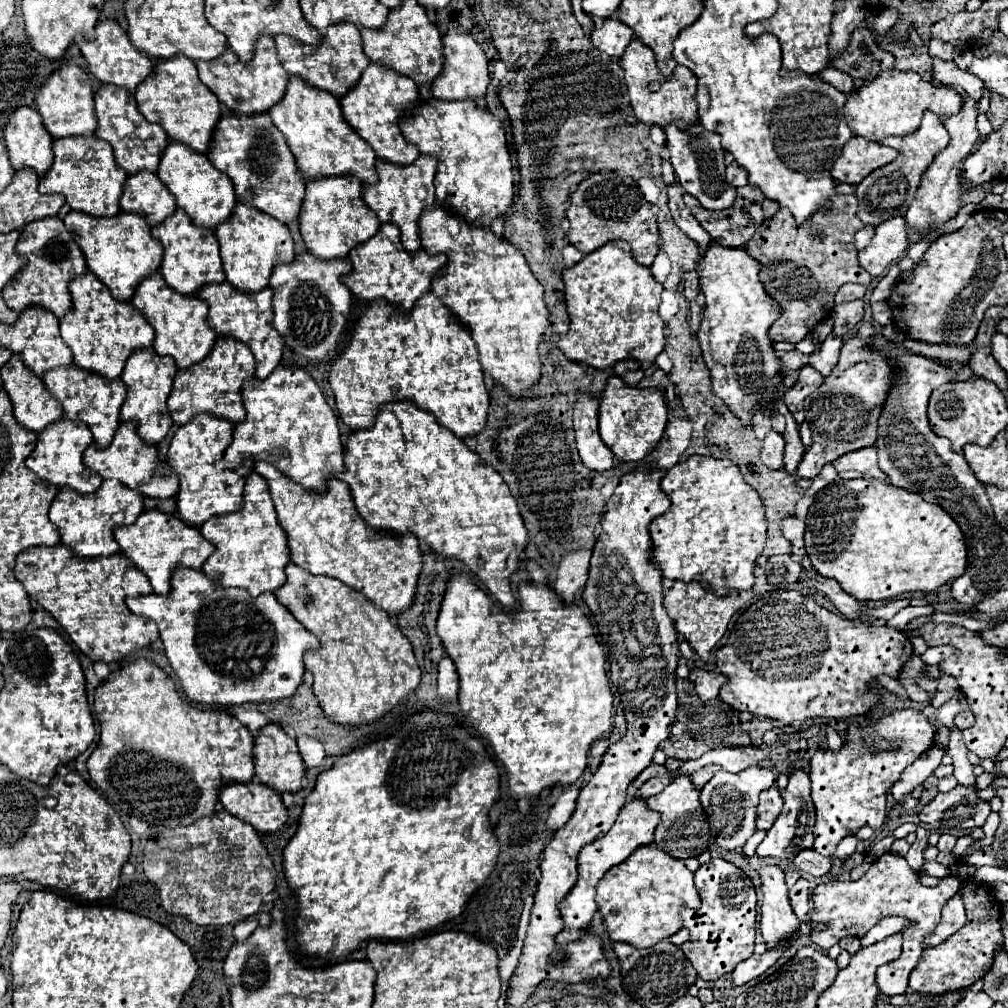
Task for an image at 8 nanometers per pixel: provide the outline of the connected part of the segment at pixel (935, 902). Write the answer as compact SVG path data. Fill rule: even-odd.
M883 853L859 881L827 881L817 885L813 893L811 917L827 921L829 929L823 933L811 933L811 939L823 951L829 951L843 937L859 937L859 933L867 933L877 921L887 915L909 919L911 927L903 929L901 955L889 965L879 967L877 971L877 985L883 995L903 995L907 993L909 973L915 969L921 957L923 937L937 927L943 905L959 891L959 885L961 881L951 875L947 879L941 879L937 887L923 887L919 881L919 871L911 869L905 857L897 853Z

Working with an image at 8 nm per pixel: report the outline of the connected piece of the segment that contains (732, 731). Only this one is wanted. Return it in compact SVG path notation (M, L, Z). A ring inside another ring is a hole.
M677 679L677 721L673 725L671 737L663 741L661 749L665 751L667 757L679 759L679 761L689 761L689 759L699 759L703 753L719 747L731 747L731 745L751 745L749 733L741 729L739 723L739 713L731 707L727 707L723 701L699 701L693 685L689 679Z

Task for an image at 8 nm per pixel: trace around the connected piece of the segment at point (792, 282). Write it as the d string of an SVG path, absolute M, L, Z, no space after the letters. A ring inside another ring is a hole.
M857 197L845 209L845 213L829 213L823 215L819 209L801 225L795 223L791 211L781 207L771 219L767 219L755 233L753 239L747 241L745 251L755 257L763 269L759 273L767 293L779 301L783 307L783 315L771 327L773 341L789 341L799 343L817 323L821 323L833 311L833 297L845 283L863 283L865 287L873 281L873 277L857 263L857 249L853 245L853 235L865 225L855 217ZM821 233L821 239L815 235ZM771 261L787 261L789 277L771 279L769 267L775 265Z

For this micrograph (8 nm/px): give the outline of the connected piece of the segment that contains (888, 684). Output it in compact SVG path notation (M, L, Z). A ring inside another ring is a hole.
M883 675L883 677L879 677L877 681L879 681L879 685L881 685L885 691L895 693L895 695L897 695L897 697L901 697L901 699L909 699L909 697L907 697L907 693L905 693L905 689L899 685L899 681L897 681L897 679L891 679L891 677Z

